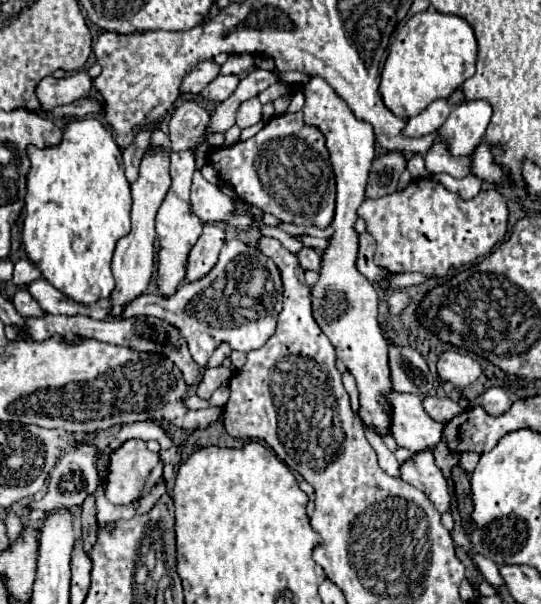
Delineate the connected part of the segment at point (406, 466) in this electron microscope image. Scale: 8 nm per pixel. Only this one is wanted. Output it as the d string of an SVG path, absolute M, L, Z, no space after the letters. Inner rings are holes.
M424 451L424 455L414 455L410 461L400 465L400 477L420 489L436 507L438 513L450 511L452 495L448 491L448 483L442 475L442 471L436 467L434 457L430 451Z

